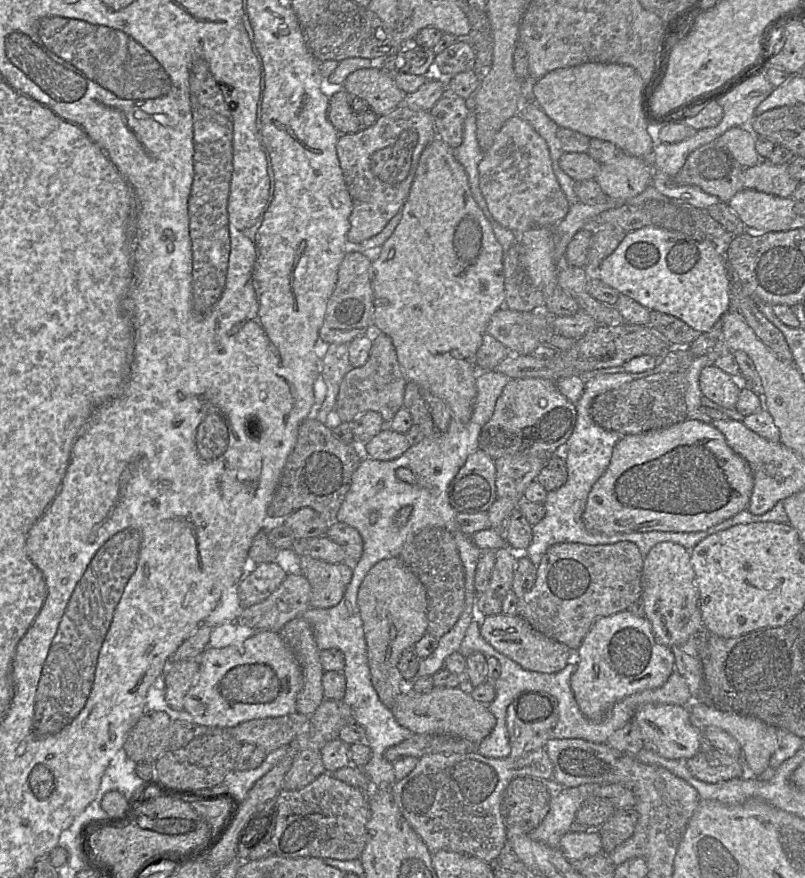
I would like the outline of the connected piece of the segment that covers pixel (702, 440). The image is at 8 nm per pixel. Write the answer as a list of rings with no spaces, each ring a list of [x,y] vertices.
[[[686,419],[683,422],[666,428],[635,434],[625,435],[615,445],[610,464],[605,473],[592,487],[583,513],[583,522],[590,532],[613,535],[617,533],[644,533],[644,532],[700,532],[731,518],[742,510],[747,509],[754,487],[752,470],[747,461],[734,452],[727,444],[723,434],[710,424],[695,419]]]

